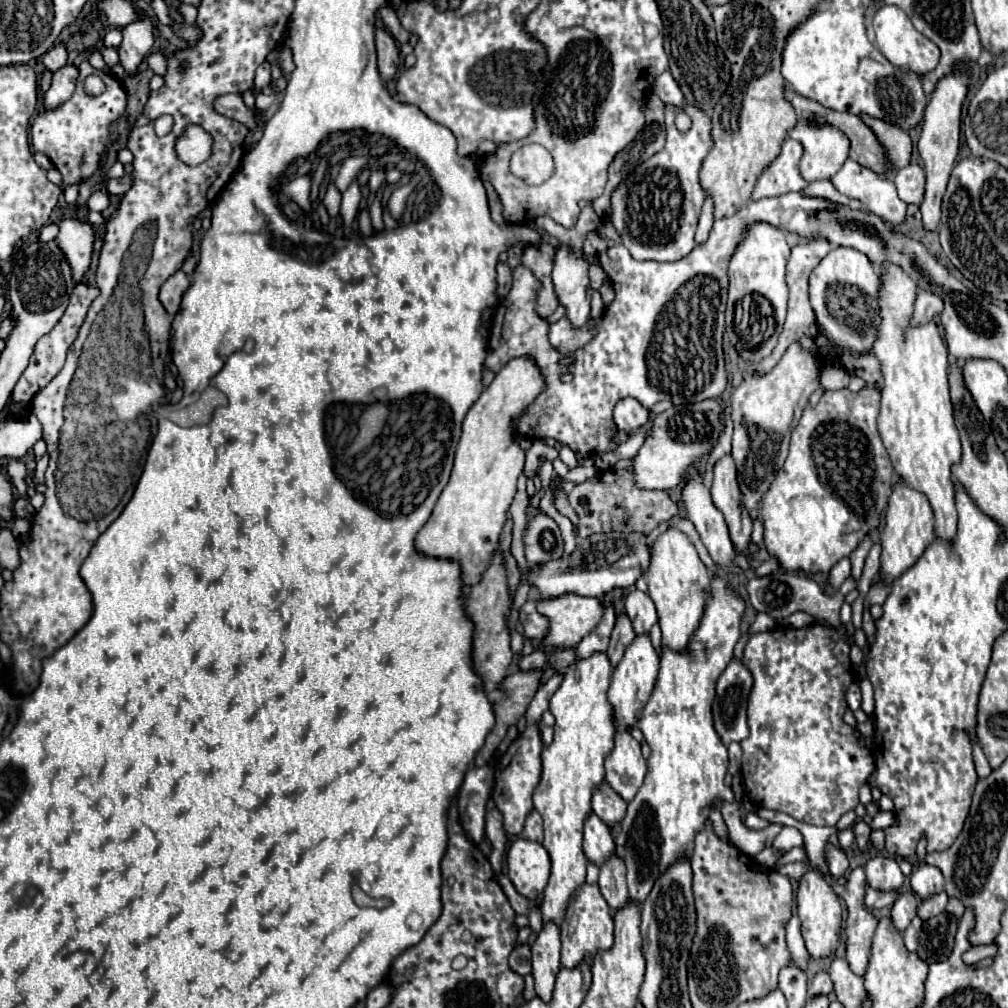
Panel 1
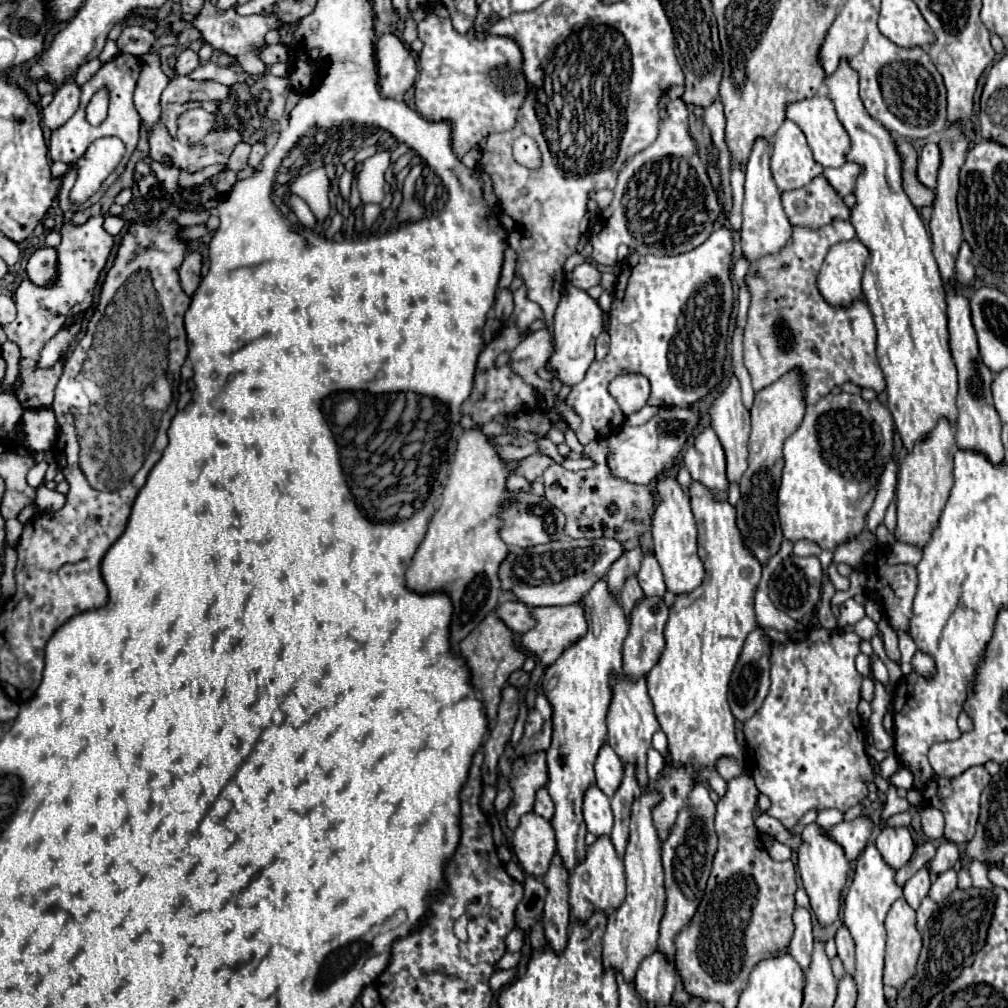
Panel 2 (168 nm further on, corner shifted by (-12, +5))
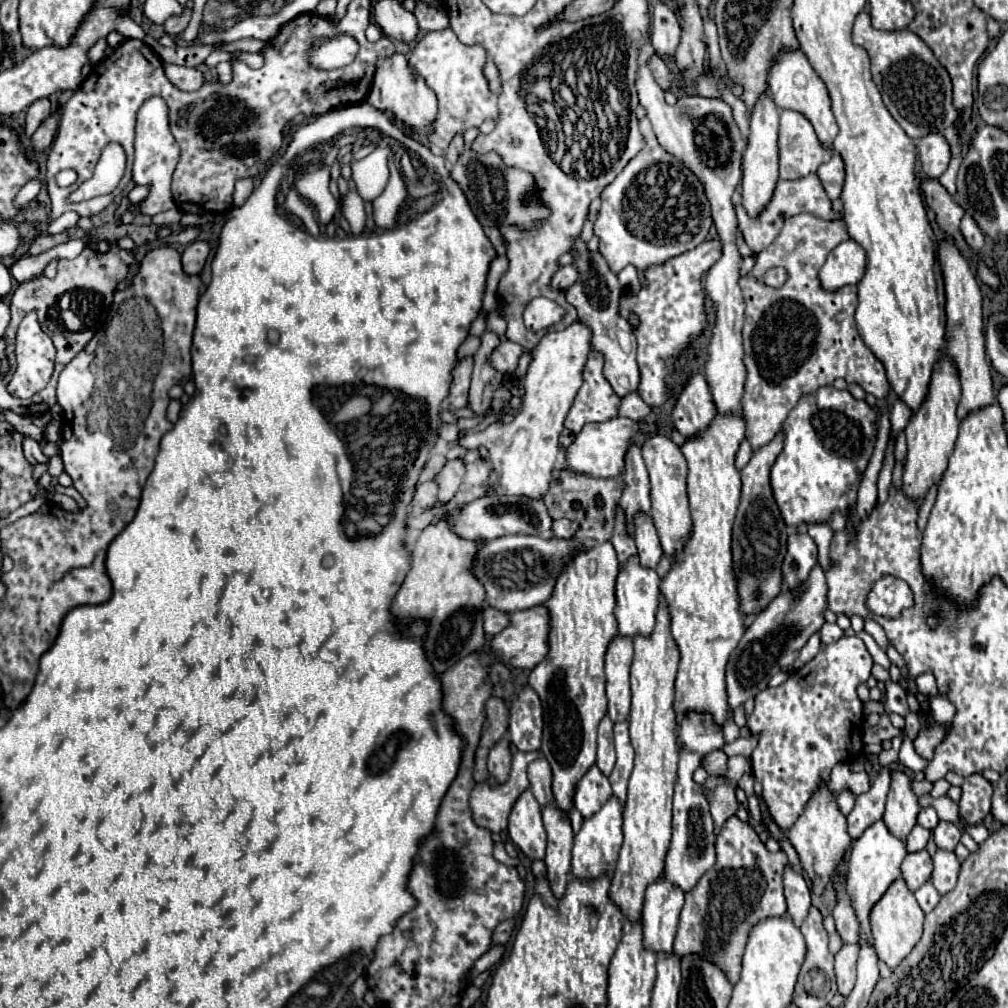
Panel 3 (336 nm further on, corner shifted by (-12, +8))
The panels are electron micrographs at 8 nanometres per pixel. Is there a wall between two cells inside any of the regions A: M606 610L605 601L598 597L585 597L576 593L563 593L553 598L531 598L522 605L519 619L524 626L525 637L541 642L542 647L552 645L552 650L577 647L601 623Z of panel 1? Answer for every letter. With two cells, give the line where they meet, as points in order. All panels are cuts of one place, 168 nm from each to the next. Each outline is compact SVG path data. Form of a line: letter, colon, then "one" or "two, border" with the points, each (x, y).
A: two, border (536, 599), (535, 607), (549, 620), (549, 630), (540, 641)

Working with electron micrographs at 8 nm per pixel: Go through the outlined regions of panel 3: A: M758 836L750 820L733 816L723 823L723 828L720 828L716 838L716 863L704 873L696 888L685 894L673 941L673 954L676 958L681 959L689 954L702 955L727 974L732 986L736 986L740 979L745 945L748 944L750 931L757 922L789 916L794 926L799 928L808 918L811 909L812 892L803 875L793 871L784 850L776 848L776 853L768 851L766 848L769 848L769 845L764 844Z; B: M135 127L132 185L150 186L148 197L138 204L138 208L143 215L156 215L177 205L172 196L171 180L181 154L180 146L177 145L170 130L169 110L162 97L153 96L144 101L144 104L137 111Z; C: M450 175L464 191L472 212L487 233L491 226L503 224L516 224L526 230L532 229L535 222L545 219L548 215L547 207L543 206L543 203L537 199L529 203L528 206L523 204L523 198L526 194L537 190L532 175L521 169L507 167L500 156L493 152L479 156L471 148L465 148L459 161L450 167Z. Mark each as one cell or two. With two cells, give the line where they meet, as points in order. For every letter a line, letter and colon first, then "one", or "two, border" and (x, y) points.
A: two, border (788, 863), (782, 875), (787, 915)
B: one
C: one

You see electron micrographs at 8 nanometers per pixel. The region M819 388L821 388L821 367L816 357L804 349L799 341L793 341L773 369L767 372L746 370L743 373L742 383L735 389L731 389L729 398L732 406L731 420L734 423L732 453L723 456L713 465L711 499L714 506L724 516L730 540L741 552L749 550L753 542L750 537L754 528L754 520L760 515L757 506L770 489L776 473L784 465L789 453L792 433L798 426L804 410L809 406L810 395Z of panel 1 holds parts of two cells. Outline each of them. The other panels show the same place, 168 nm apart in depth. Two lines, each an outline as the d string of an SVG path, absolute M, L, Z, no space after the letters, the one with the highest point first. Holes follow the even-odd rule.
M793 341L773 369L767 372L746 370L742 383L731 389L729 398L734 423L731 457L737 469L745 506L753 520L760 515L757 506L787 459L792 433L809 406L810 395L819 388L821 367L816 357L799 341Z
M731 454L725 455L720 458L715 465L713 465L713 481L711 489L711 499L714 506L724 516L726 526L728 527L728 533L730 540L735 548L741 550L749 550L752 544L752 531L754 528L754 520L745 506L742 490L740 490L739 481L737 479L737 469L735 463L731 457Z

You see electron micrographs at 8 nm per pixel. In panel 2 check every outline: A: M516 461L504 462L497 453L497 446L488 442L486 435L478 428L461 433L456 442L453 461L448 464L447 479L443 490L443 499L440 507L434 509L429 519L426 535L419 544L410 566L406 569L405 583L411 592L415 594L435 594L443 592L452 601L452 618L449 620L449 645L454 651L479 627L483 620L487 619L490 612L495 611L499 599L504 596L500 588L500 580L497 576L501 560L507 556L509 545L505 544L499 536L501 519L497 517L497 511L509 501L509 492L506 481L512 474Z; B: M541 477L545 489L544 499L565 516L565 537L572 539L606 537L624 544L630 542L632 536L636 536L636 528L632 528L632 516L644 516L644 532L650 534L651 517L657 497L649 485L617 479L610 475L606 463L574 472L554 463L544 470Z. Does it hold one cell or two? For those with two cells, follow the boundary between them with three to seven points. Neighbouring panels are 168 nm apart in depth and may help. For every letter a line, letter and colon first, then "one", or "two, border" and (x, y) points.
A: one
B: one

